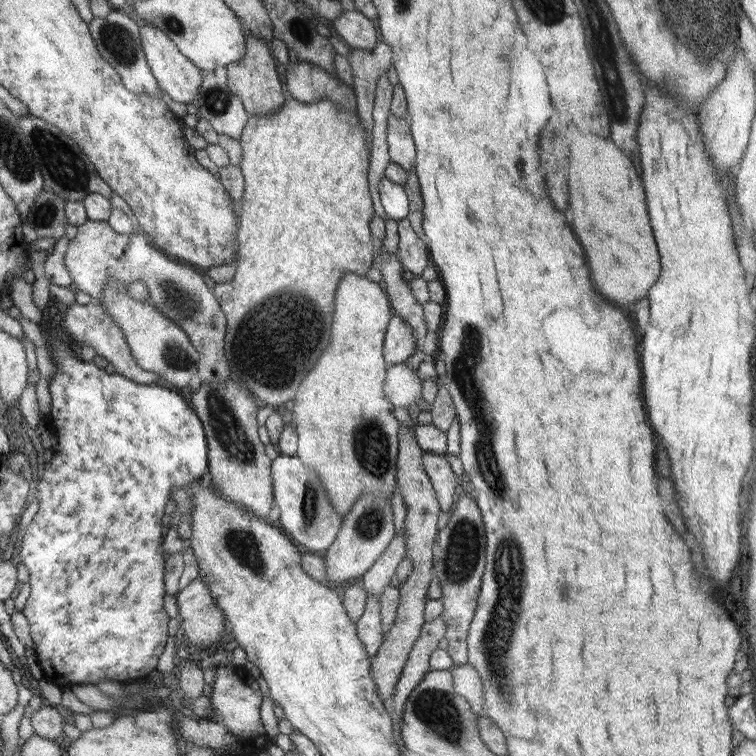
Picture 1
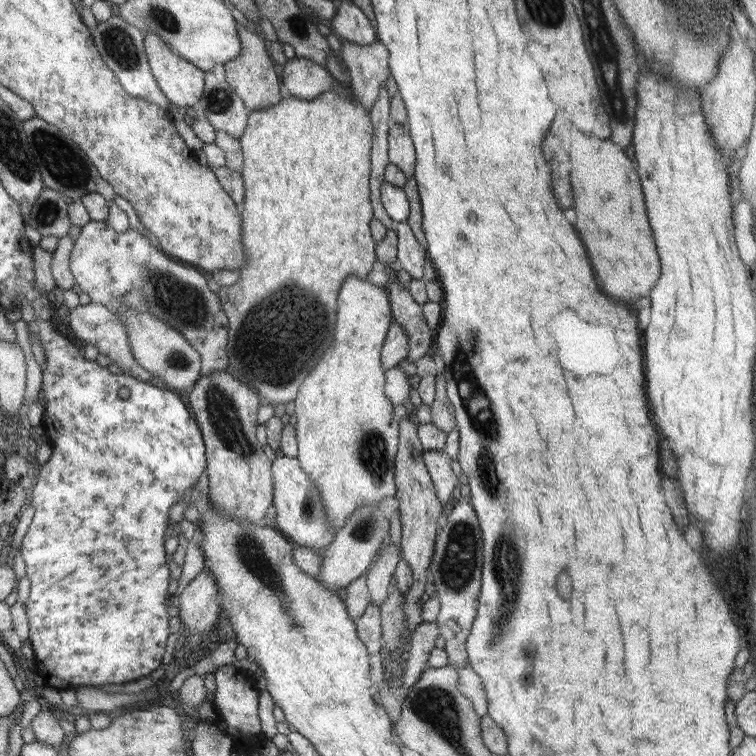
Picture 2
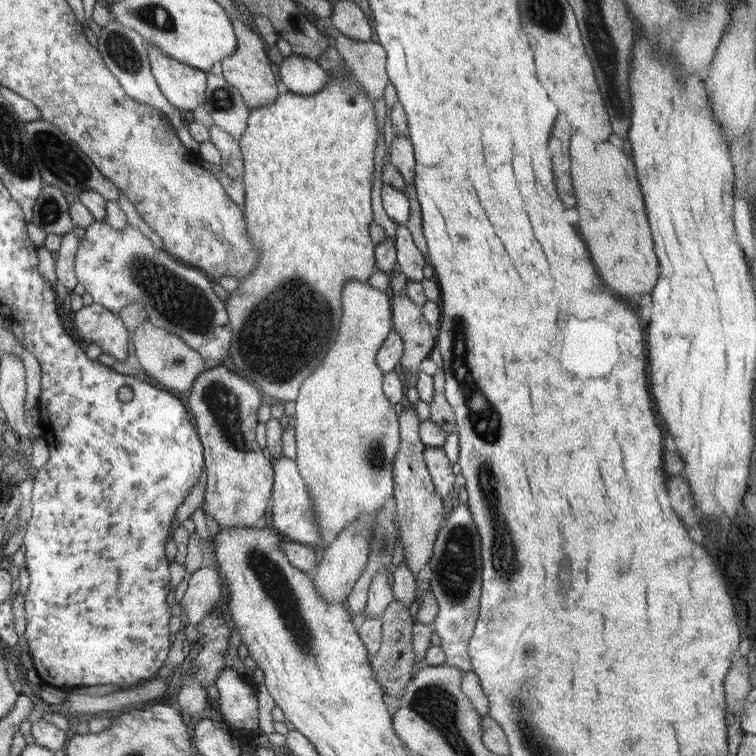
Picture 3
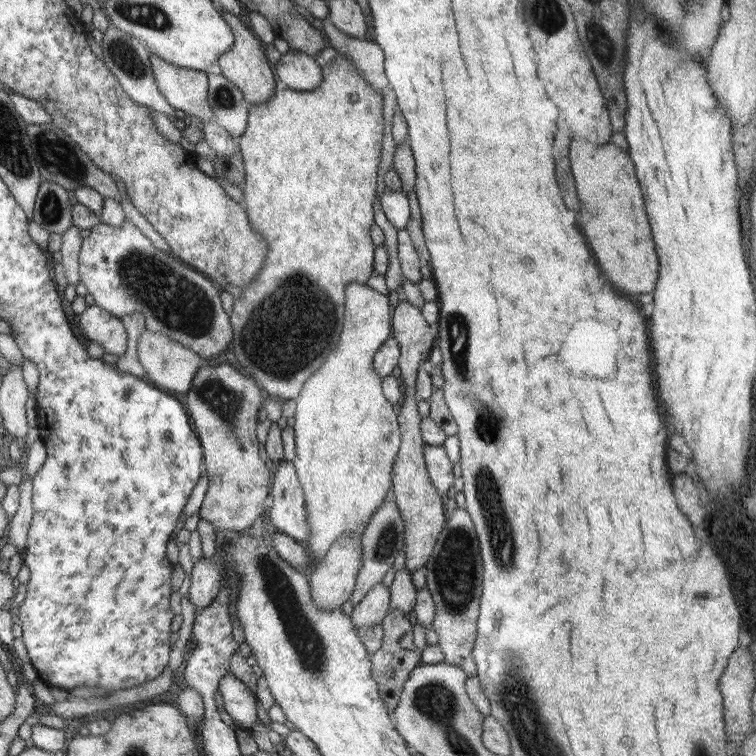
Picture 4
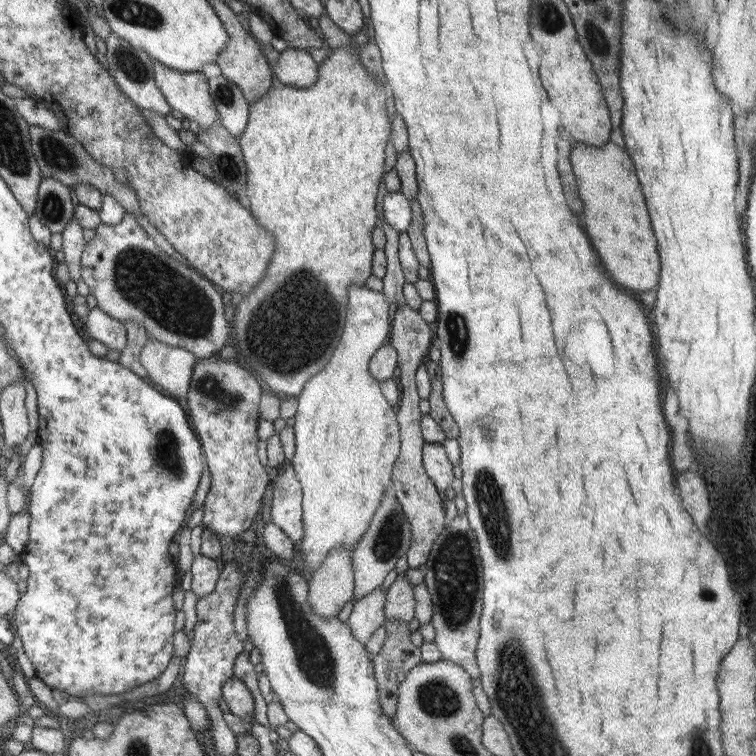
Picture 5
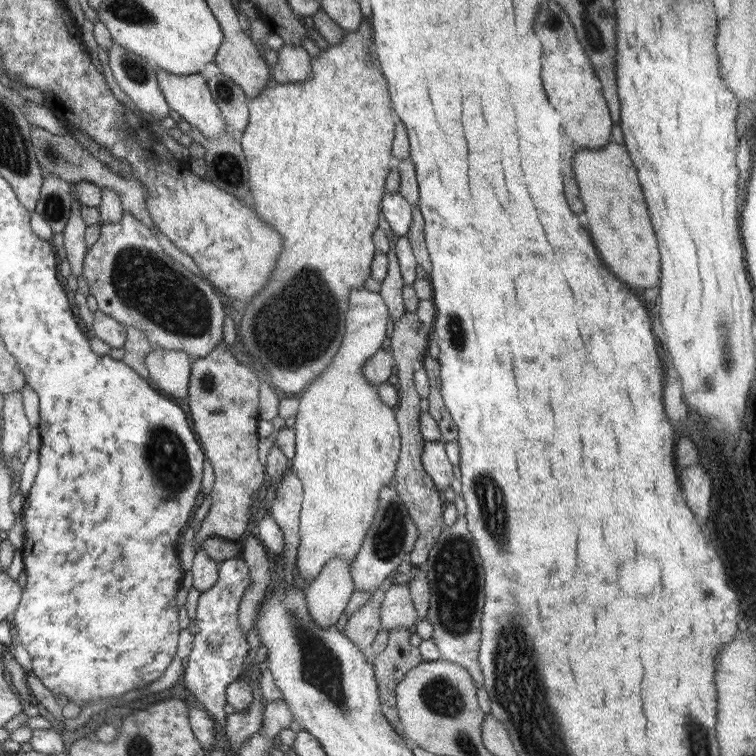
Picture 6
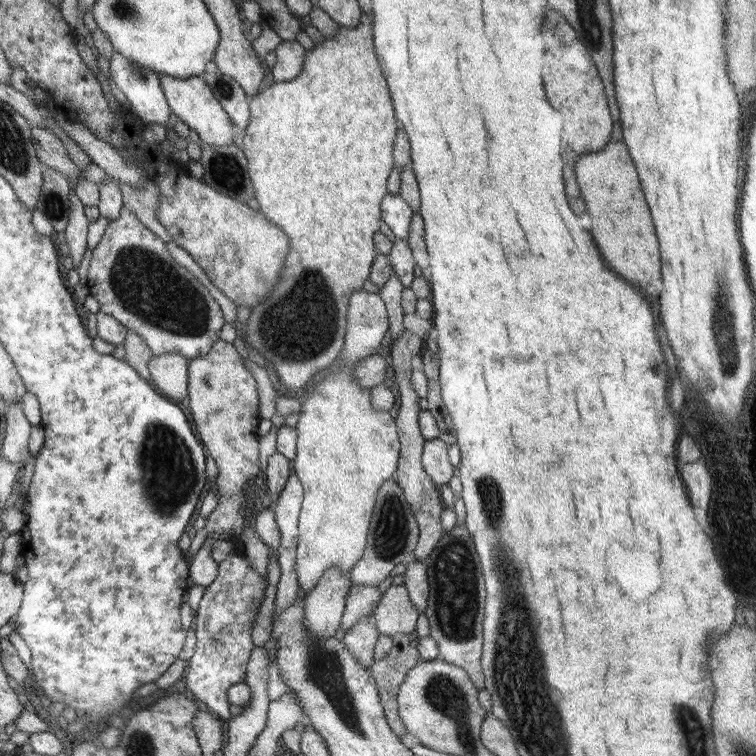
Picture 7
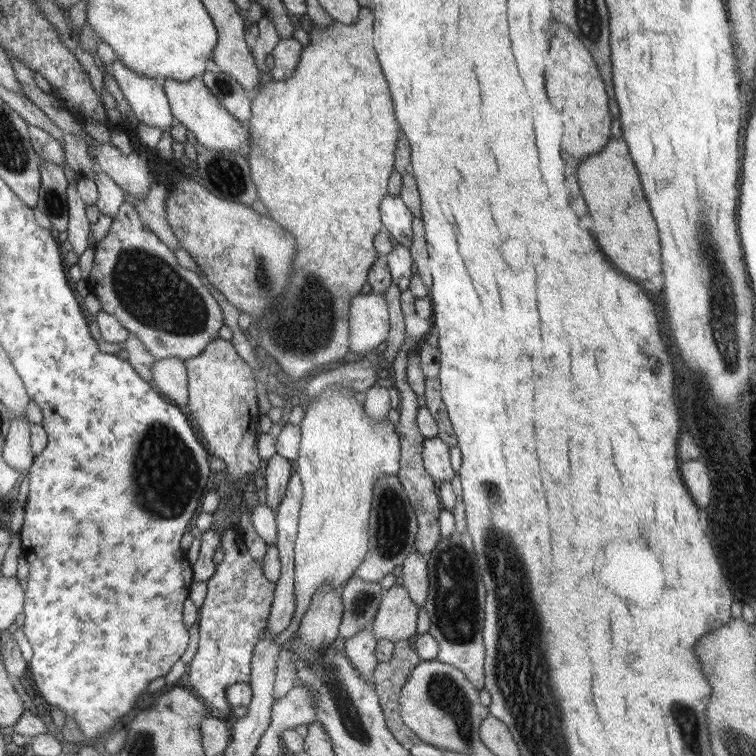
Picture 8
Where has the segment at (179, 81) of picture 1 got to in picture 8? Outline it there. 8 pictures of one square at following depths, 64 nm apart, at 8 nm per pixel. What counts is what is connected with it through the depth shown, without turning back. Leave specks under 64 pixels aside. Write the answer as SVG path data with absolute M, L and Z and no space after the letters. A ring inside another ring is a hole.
M192 78L187 82L177 82L175 80L165 80L163 90L170 106L170 111L174 120L191 132L195 137L196 144L203 146L207 150L237 152L241 146L245 146L248 154L250 146L250 134L246 126L242 125L236 118L233 118L225 107L209 92L200 78Z

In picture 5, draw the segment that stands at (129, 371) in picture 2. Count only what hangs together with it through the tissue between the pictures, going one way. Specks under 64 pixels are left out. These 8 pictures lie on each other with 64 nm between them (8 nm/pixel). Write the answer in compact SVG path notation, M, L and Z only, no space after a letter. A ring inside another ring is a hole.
M96 306L87 317L82 319L87 334L93 339L104 344L108 350L123 350L126 343L126 330L124 323L107 316Z

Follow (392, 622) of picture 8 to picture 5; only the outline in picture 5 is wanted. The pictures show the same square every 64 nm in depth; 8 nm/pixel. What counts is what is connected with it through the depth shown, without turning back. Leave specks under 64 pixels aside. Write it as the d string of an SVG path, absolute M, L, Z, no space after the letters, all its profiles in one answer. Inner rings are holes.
M403 572L397 574L396 579L384 592L384 621L396 618L399 622L413 626L414 598L412 586L403 577Z

